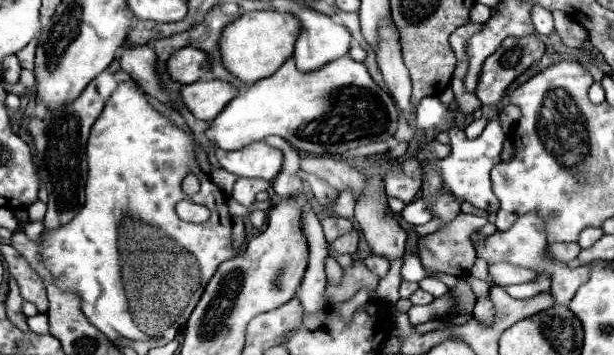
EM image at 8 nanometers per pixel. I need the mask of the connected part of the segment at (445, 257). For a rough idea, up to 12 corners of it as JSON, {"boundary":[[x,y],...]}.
{"boundary":[[459,212],[419,236],[425,270],[467,276],[477,260],[471,234],[487,218]]}

